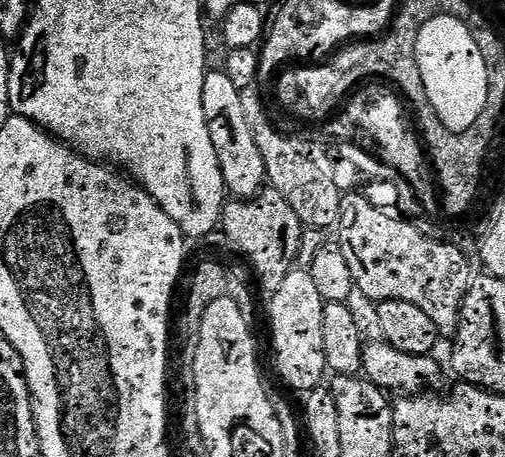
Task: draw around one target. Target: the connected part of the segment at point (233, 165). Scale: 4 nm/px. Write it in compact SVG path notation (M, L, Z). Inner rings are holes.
M224 70L206 71L203 78L203 118L207 118L207 134L211 134L215 158L219 158L223 182L230 197L247 200L266 187L267 177L263 154L259 154L255 134L251 134L251 122L247 122L247 110L243 110L241 90L231 78L227 78Z

